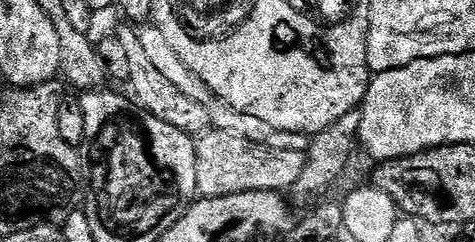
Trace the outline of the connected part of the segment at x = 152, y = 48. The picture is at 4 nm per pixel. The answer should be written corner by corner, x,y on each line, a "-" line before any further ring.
141,24
138,32
142,51
146,51
150,63
154,63
154,68
166,79
170,79
170,83
174,83
174,87
178,87
178,91
182,91
182,95
190,95
190,99
194,99
194,103
202,103
211,128
237,133
266,147
307,154
308,148
312,145
312,137
309,134
298,131
278,131
274,127
270,127
270,123
262,123
262,119
256,118
255,115
242,115
242,111
234,111
234,107
230,107
218,95
214,95
210,91
210,87
206,87
206,83
202,83
202,79
198,79
198,75
194,75
194,71
190,71
190,67
186,67
186,63
182,63
182,59
174,51
174,47
170,47
170,42
162,36
162,31
158,31
155,25

